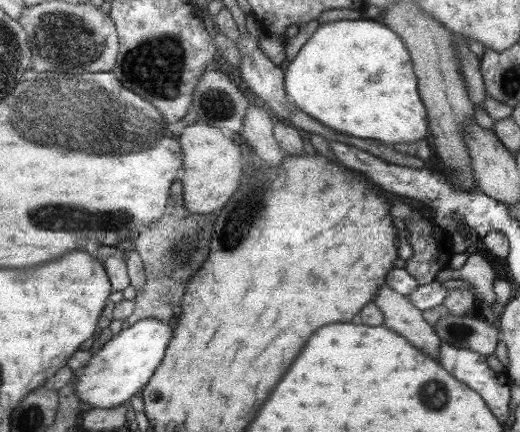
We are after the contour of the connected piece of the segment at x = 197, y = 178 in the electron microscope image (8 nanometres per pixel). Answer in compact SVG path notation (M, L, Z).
M197 121L180 130L185 163L182 182L187 208L197 214L211 214L225 206L241 182L241 152L237 144L225 138L214 125Z

